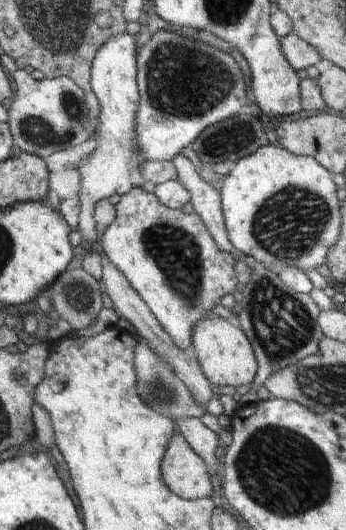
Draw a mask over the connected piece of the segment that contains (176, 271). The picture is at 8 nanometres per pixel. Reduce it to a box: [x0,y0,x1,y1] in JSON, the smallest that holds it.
[99,187,240,348]

